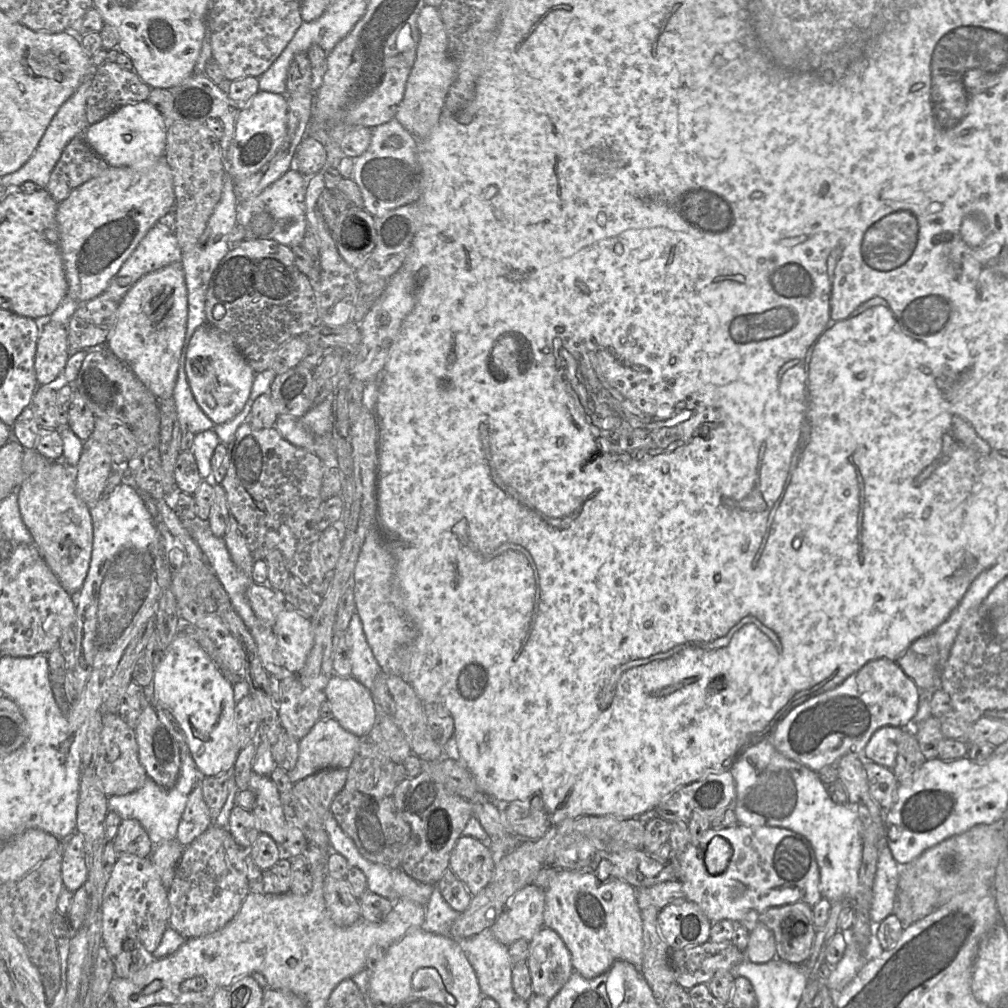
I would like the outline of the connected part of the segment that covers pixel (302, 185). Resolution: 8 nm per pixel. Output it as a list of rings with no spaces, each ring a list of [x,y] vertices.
[[[290,168],[278,180],[266,187],[259,195],[240,202],[237,206],[237,224],[251,229],[256,215],[266,212],[273,220],[272,228],[265,238],[275,240],[289,247],[302,245],[308,224],[306,220],[305,193],[308,179]]]

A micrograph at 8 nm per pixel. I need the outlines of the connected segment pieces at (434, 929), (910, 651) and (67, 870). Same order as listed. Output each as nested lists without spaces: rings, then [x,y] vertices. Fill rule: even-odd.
[[[437,886],[425,908],[425,920],[421,928],[434,934],[450,935],[451,925],[460,913],[446,902]]]
[[[934,634],[916,639],[896,662],[922,692],[933,693],[940,688],[939,650]]]
[[[75,832],[65,842],[62,852],[61,877],[71,893],[82,887],[88,878],[88,857],[82,836]]]

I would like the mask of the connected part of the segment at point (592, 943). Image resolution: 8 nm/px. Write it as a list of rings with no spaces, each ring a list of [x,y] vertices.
[[[559,869],[545,889],[544,926],[554,930],[571,954],[573,970],[586,979],[592,979],[610,970],[616,961],[626,961],[636,969],[643,962],[643,925],[636,902],[636,889],[616,878],[599,880],[591,872]]]

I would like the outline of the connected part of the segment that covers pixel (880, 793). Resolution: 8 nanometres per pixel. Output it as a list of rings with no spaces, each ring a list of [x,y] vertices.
[[[865,761],[869,790],[878,806],[888,811],[896,800],[898,781],[893,771],[873,761]]]

